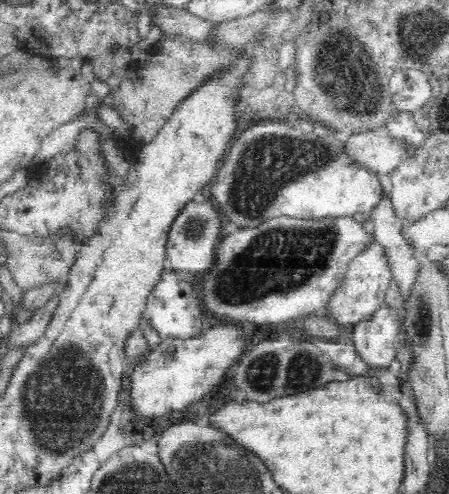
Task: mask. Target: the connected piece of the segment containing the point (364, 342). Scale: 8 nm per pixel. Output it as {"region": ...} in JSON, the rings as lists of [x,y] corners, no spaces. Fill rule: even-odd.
{"region":[[[384,304],[372,313],[370,319],[352,324],[353,344],[363,361],[371,368],[380,368],[376,376],[389,382],[395,368],[397,339],[401,326],[398,309],[386,307]]]}

